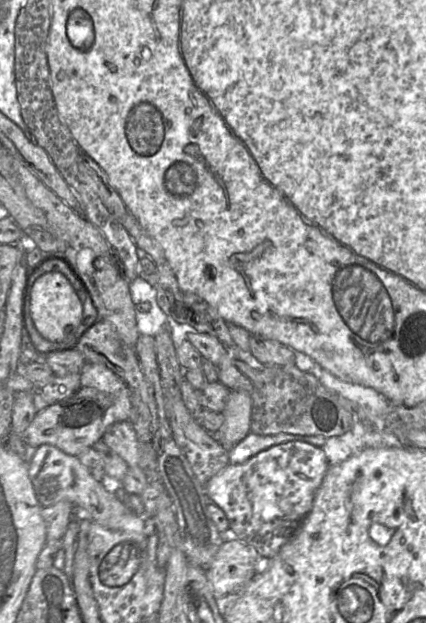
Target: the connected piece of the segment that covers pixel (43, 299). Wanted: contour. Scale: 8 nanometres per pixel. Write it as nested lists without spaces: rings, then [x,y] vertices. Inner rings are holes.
[[[48,271],[33,284],[30,294],[30,311],[35,327],[50,341],[60,342],[79,326],[83,305],[69,277],[58,271]]]

